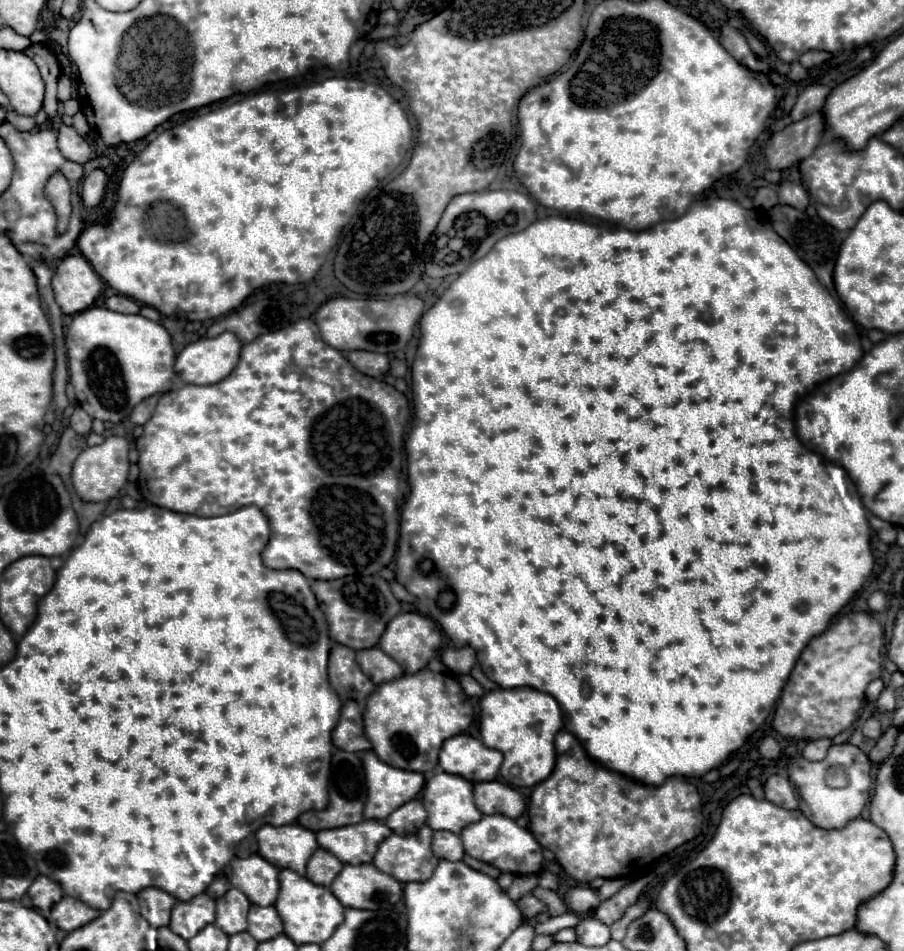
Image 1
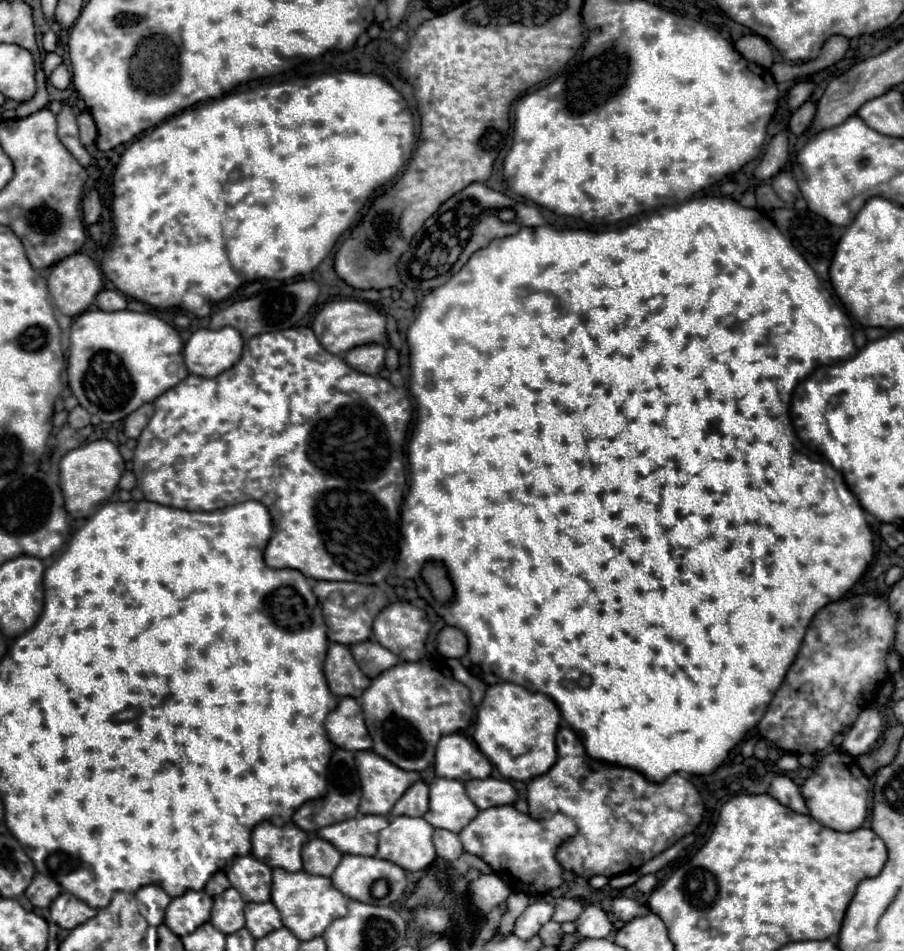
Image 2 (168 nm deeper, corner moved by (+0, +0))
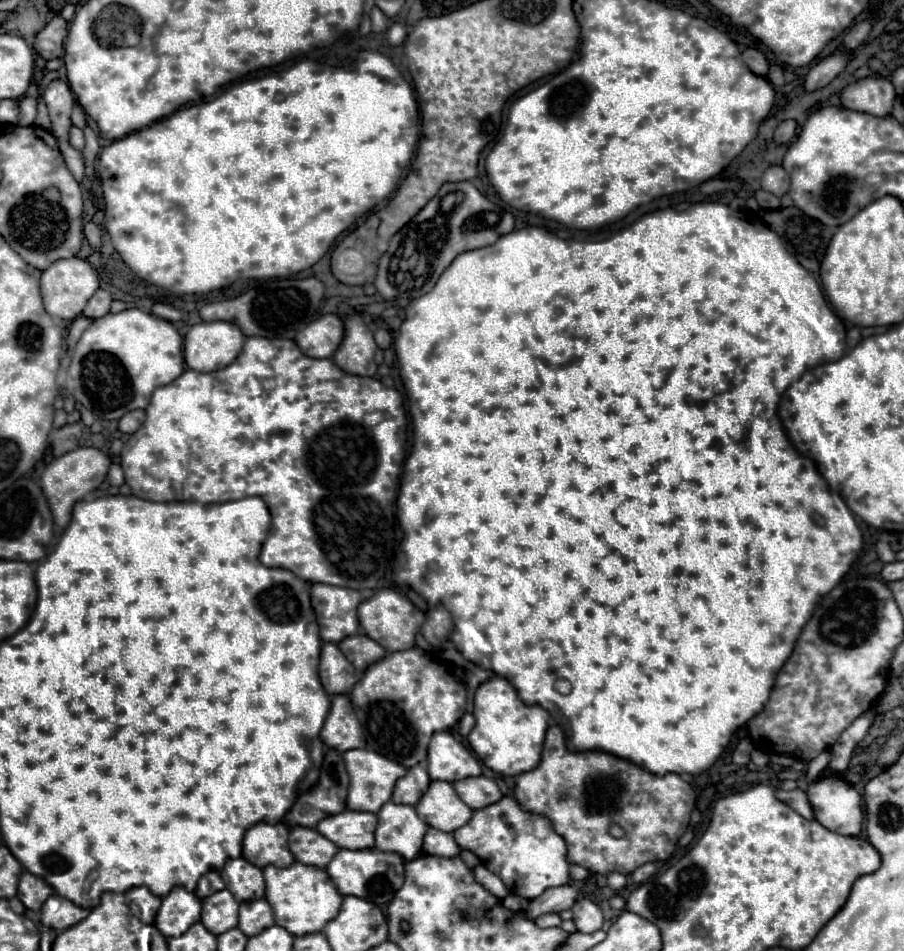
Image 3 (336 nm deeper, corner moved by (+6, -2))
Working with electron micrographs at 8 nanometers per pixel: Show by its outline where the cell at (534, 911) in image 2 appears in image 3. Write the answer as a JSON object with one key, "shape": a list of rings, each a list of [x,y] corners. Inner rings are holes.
{"shape":[[[570,885],[546,889],[540,897],[532,899],[530,905],[522,913],[526,913],[526,917],[530,917],[532,921],[538,919],[540,915],[546,915],[546,913],[560,913],[560,911],[570,909],[574,905],[576,895],[578,895],[578,891]]]}

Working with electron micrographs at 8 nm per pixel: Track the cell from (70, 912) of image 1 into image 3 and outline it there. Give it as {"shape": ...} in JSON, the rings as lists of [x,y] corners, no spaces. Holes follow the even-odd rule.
{"shape":[[[50,895],[42,905],[42,925],[52,927],[56,931],[64,931],[86,919],[88,913],[88,909],[78,907],[60,895]]]}

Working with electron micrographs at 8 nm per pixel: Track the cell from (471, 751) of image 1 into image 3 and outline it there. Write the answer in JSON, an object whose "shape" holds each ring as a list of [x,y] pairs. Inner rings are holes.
{"shape":[[[434,733],[428,745],[428,765],[430,779],[440,781],[460,781],[466,777],[482,775],[482,767],[478,759],[450,733]]]}

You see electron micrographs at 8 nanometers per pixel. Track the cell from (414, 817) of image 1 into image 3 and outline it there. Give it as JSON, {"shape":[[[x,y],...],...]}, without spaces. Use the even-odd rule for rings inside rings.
{"shape":[[[416,765],[412,769],[406,771],[404,777],[398,779],[392,801],[400,803],[400,805],[416,805],[420,801],[420,797],[426,793],[430,785],[430,777],[426,773],[424,765]]]}

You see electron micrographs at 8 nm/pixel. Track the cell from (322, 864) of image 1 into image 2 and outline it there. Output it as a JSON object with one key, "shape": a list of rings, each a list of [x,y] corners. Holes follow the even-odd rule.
{"shape":[[[310,835],[310,839],[302,845],[302,861],[304,871],[312,875],[332,875],[332,871],[338,867],[342,859],[342,853],[328,843],[326,839],[318,835]]]}

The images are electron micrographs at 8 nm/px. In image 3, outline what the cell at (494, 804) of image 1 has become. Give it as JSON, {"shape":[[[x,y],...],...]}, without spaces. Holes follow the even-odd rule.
{"shape":[[[484,775],[480,777],[468,777],[454,783],[454,789],[458,797],[474,811],[484,809],[486,805],[492,805],[494,801],[502,799],[502,793],[494,779],[488,779]]]}

